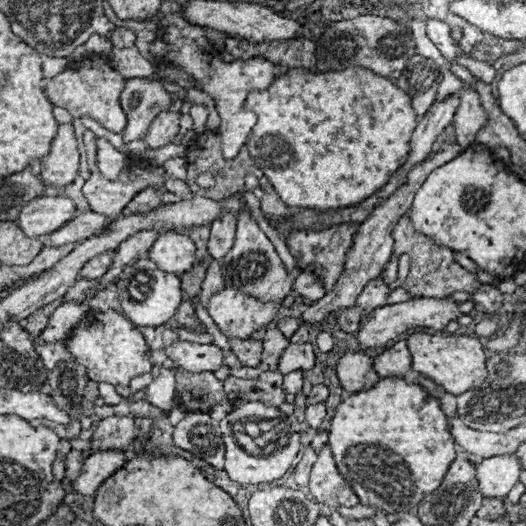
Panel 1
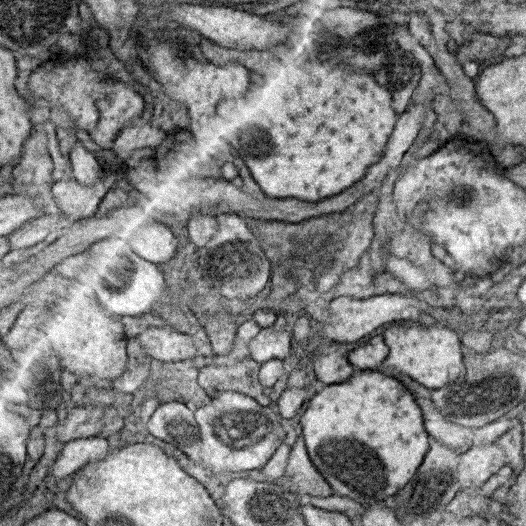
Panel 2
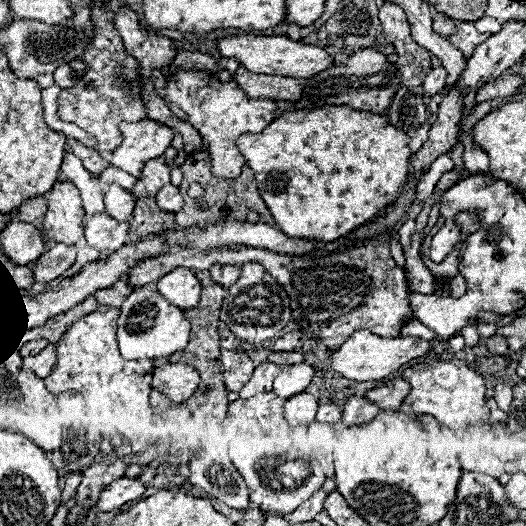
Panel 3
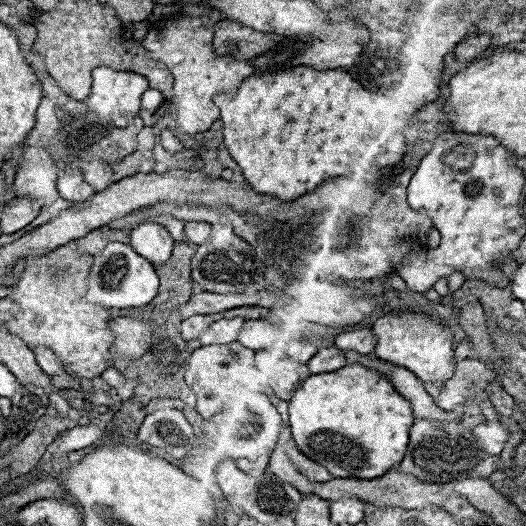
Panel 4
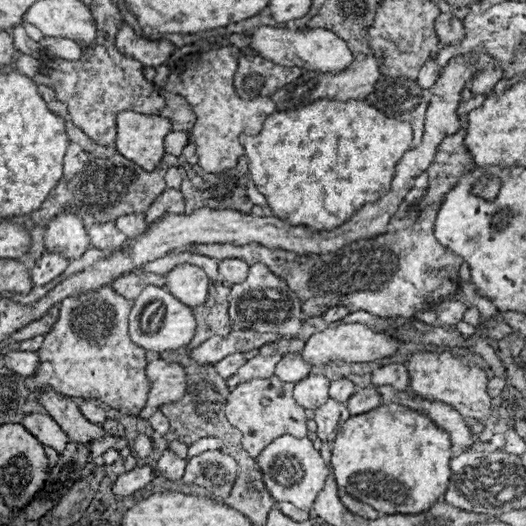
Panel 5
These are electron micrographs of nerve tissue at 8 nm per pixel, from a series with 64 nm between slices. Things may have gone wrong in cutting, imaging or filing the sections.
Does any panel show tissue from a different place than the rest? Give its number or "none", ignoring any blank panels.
none

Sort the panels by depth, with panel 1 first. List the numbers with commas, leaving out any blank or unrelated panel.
1, 2, 3, 4, 5

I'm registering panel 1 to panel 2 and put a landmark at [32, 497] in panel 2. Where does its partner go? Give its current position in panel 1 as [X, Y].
[59, 510]

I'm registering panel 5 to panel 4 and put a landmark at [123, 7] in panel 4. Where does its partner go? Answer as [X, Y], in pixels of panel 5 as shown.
[141, 50]

